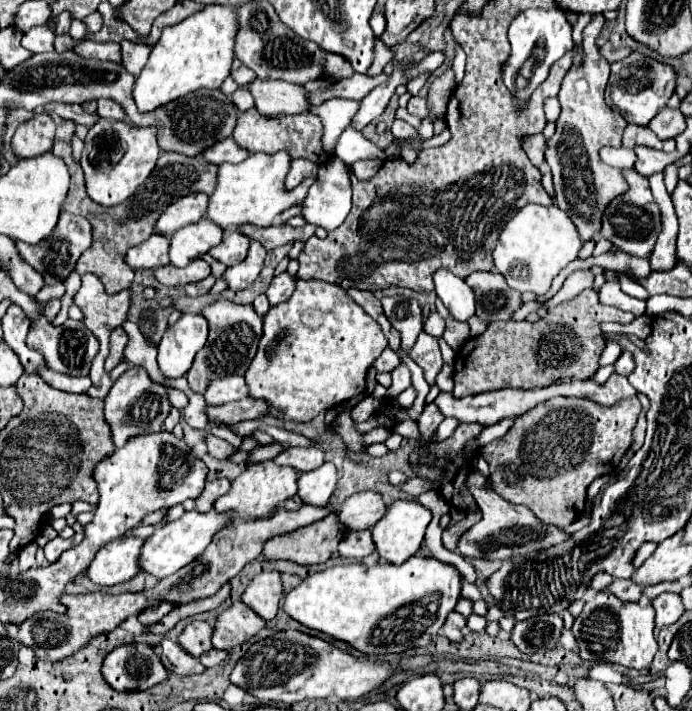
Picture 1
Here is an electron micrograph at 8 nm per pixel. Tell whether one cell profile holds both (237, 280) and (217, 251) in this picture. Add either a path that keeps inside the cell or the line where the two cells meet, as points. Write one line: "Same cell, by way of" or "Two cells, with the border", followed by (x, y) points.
Two cells, with the border (227, 267), (235, 266), (236, 264), (242, 263), (246, 259), (252, 240)

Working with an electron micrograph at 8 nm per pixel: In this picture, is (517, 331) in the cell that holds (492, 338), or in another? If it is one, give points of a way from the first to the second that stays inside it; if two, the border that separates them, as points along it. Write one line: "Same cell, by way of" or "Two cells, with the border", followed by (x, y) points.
Same cell, by way of (507, 344)

